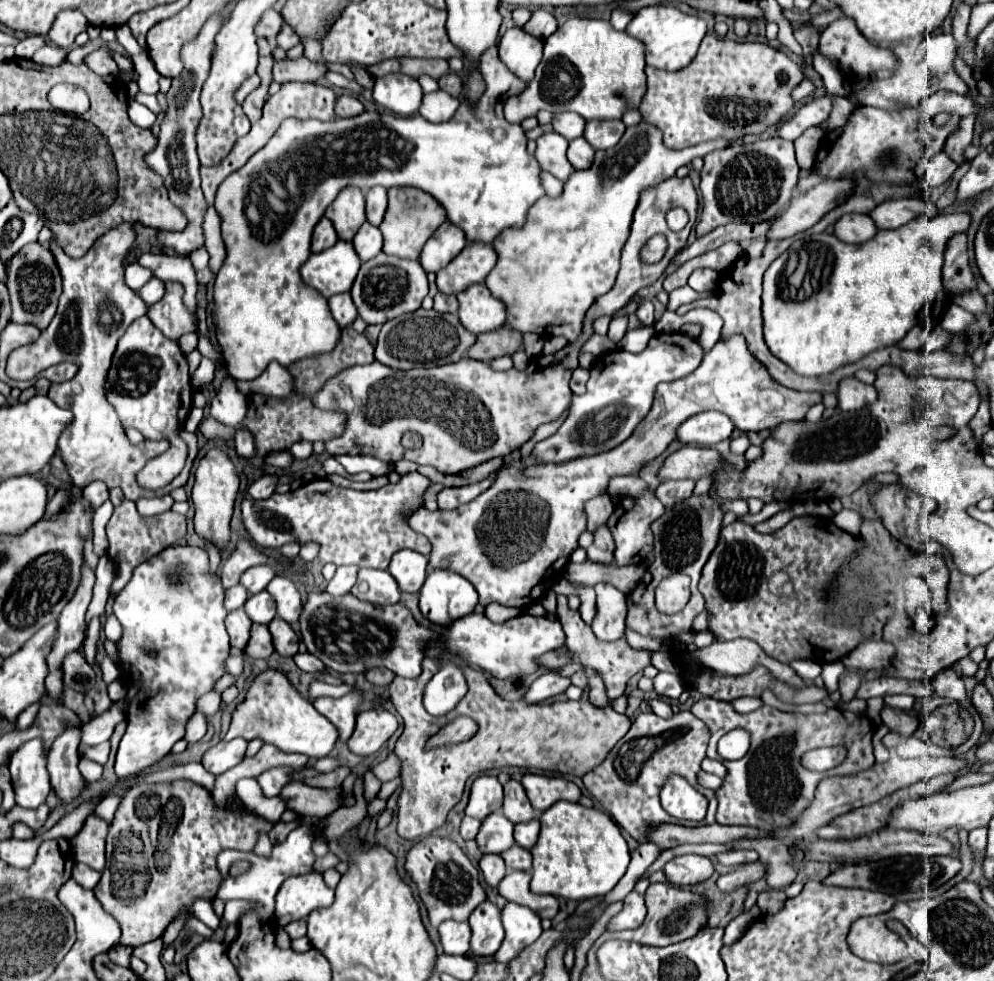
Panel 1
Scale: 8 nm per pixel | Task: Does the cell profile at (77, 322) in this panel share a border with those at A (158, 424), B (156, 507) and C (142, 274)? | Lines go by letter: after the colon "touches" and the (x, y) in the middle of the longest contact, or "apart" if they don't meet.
A: touches (107, 372)
B: touches (152, 495)
C: touches (124, 279)

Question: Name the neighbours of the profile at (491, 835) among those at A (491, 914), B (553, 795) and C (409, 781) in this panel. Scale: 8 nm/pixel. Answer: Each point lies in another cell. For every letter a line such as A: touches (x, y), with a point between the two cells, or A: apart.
A: apart
B: apart
C: apart

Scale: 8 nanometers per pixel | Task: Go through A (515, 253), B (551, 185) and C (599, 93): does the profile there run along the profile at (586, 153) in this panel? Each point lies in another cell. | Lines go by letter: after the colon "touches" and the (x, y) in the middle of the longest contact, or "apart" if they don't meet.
A: touches (590, 165)
B: apart
C: apart

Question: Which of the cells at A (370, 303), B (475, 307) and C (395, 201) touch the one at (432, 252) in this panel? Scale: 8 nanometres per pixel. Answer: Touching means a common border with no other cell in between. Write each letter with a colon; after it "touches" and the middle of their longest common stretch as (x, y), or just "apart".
A: touches (422, 266)
B: apart
C: touches (430, 237)

